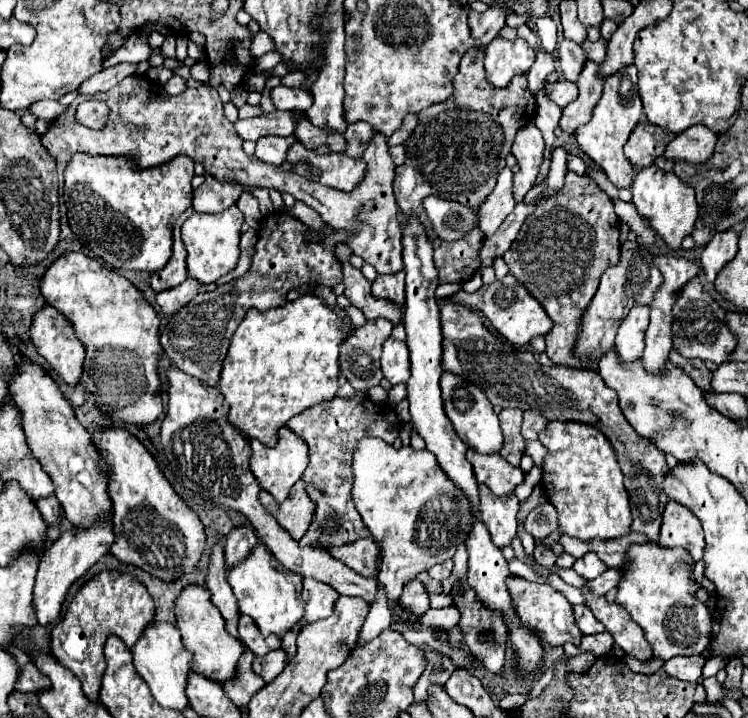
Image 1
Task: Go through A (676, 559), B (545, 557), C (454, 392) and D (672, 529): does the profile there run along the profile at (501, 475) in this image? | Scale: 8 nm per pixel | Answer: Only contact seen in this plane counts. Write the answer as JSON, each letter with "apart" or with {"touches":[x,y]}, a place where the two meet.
{"A":"apart","B":"apart","C":{"touches":[483,453]},"D":"apart"}

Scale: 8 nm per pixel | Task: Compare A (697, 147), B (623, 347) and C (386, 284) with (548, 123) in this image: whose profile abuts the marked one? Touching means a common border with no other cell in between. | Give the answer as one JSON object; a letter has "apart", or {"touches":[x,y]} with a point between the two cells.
{"A":"apart","B":"apart","C":"apart"}

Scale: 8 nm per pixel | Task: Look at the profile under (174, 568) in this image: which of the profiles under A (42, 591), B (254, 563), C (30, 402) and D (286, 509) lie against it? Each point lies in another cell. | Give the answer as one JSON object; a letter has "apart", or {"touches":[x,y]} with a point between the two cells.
{"A":{"touches":[114,536]},"B":"apart","C":{"touches":[107,476]},"D":"apart"}

